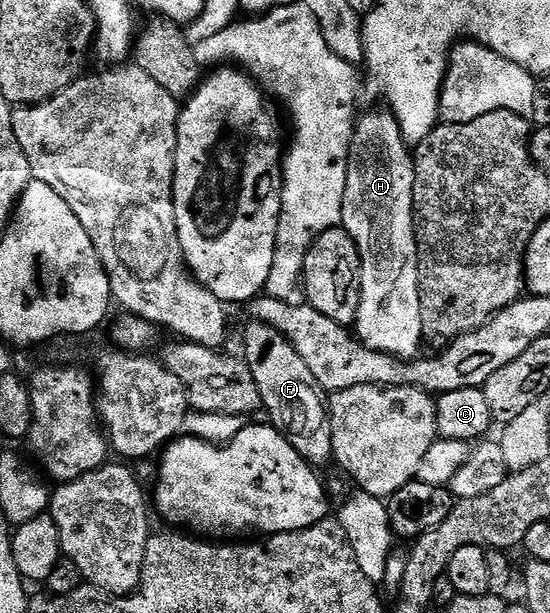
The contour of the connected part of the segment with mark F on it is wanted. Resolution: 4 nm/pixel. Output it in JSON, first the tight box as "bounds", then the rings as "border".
{"bounds":[243,322,334,466],"border":[[[250,322],[243,334],[246,343],[244,362],[250,368],[256,386],[260,386],[260,398],[269,423],[277,428],[287,440],[296,442],[297,450],[311,466],[331,463],[334,460],[330,410],[323,389],[314,382],[308,362],[296,354],[292,342],[270,324]]]}

